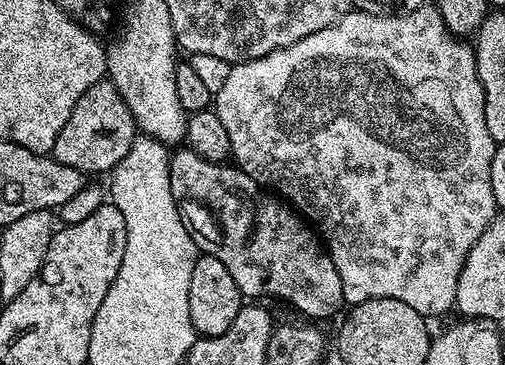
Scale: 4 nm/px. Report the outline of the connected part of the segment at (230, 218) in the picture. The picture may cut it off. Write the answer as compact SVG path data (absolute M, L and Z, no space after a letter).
M189 149L179 150L183 151L171 155L171 188L196 248L204 255L219 256L221 265L229 269L233 281L237 281L237 289L248 300L284 299L296 308L300 316L311 321L331 319L335 314L338 316L345 307L341 277L337 277L337 269L320 236L286 202L272 197L257 181L253 181L253 177L238 167L227 163L210 163Z

